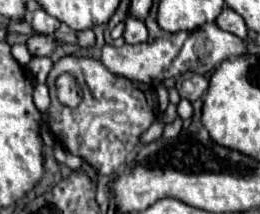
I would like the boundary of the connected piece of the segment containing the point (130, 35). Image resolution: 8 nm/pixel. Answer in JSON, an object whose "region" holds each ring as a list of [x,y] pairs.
{"region":[[[129,16],[129,18],[125,20],[125,32],[123,32],[123,40],[125,40],[127,44],[139,44],[139,42],[143,42],[143,40],[147,39],[148,30],[145,28],[143,20]]]}

